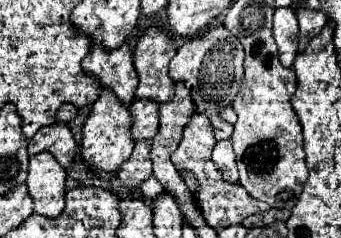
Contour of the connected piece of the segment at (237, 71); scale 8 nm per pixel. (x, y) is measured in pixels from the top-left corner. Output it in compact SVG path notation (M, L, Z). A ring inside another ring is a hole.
M224 24L212 26L204 34L194 36L192 40L184 42L170 62L170 78L174 82L182 80L188 86L188 90L194 98L194 104L196 104L196 112L208 114L208 118L212 120L216 140L228 140L232 136L234 126L224 122L218 116L218 112L220 112L220 108L232 104L232 100L242 84L242 76L244 76L242 62L244 62L242 44L236 36L232 36L232 32L226 30Z

